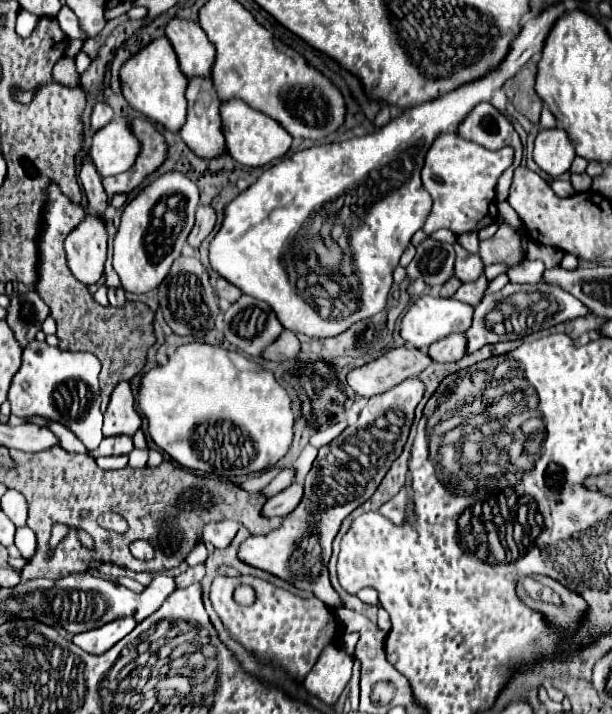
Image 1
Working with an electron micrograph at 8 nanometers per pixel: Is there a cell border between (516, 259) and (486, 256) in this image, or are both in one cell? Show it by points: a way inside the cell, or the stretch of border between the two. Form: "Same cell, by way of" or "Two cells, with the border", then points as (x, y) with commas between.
Same cell, by way of (501, 258)

